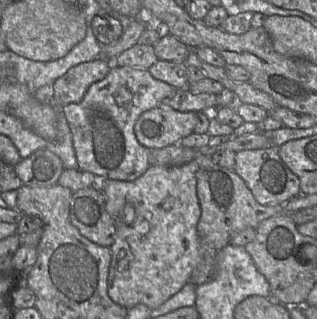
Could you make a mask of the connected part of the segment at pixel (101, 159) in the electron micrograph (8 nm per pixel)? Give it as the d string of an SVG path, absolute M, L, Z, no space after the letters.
M114 66L107 76L93 83L79 103L62 107L72 133L78 168L103 179L133 181L150 167L150 149L139 143L134 126L139 116L158 107L177 89L155 79L148 69Z

